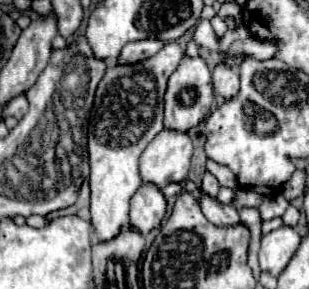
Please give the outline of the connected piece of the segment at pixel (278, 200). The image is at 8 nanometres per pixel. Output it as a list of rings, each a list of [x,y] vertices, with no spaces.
[[[273,195],[271,199],[263,199],[261,207],[259,207],[259,213],[261,213],[261,219],[273,219],[273,217],[281,217],[287,209],[289,201],[283,197],[283,195]]]

